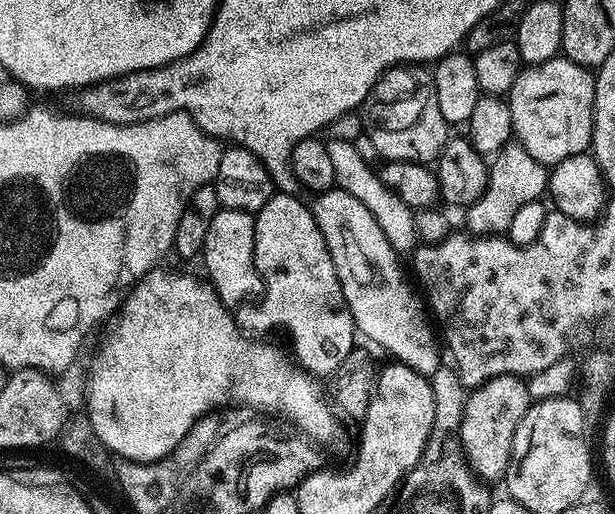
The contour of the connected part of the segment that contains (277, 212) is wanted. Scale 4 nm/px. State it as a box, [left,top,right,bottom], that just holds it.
[237,193,356,377]

